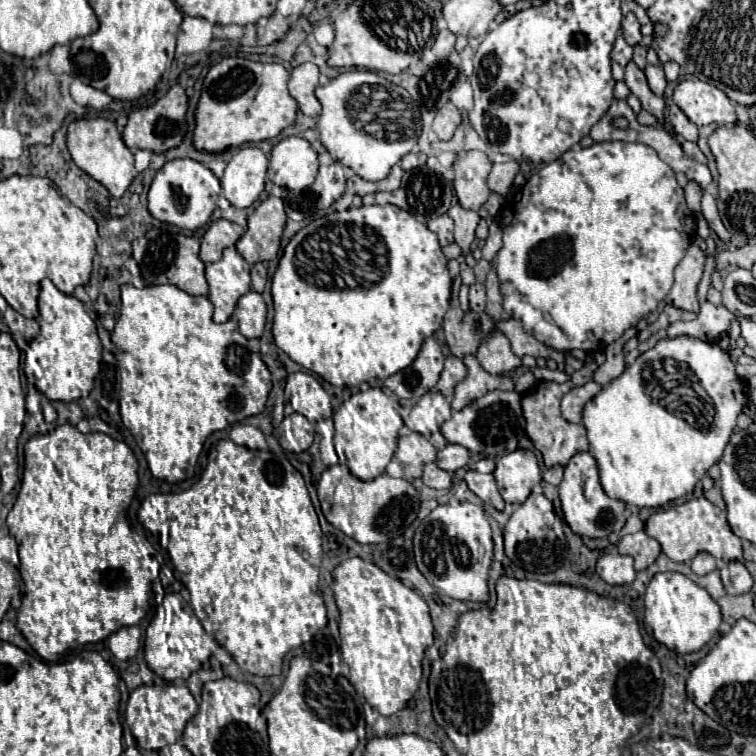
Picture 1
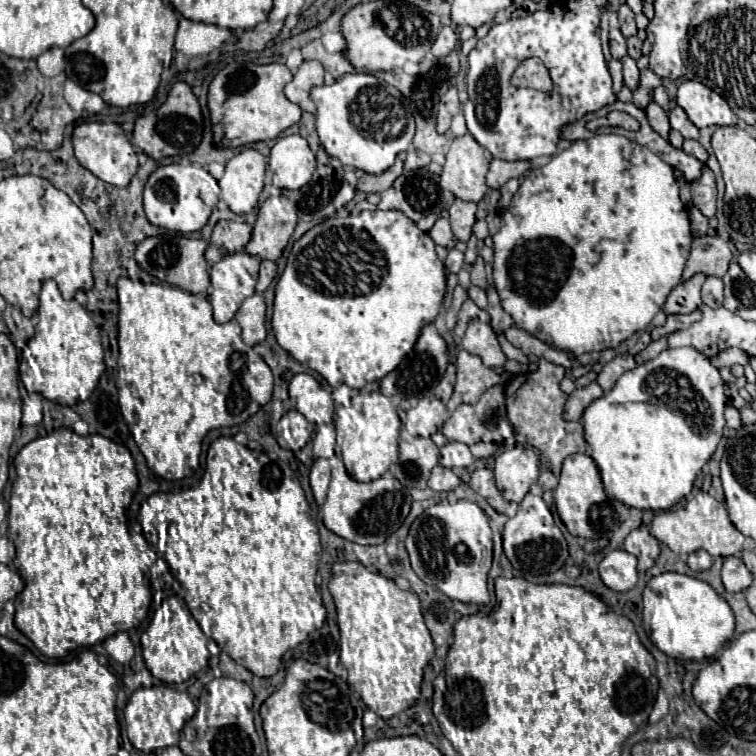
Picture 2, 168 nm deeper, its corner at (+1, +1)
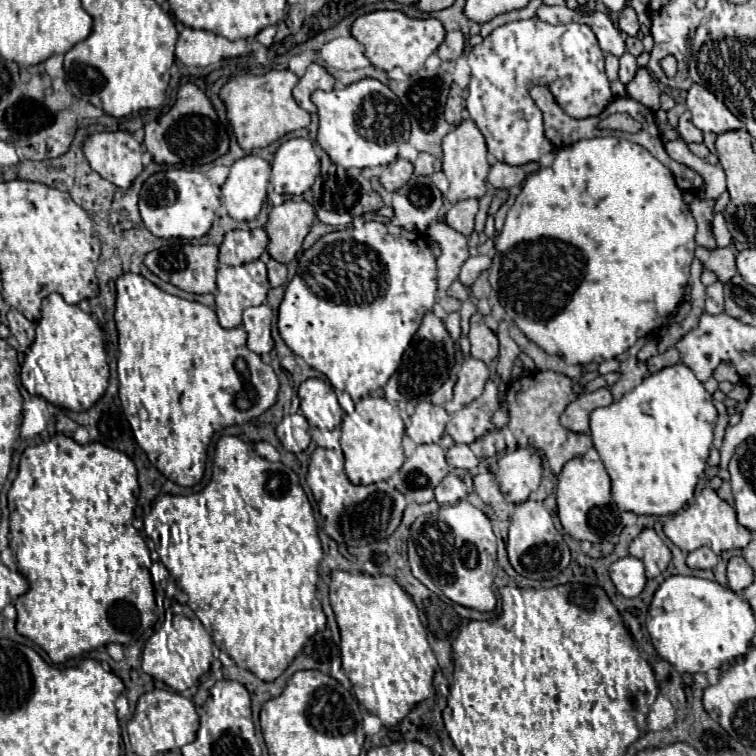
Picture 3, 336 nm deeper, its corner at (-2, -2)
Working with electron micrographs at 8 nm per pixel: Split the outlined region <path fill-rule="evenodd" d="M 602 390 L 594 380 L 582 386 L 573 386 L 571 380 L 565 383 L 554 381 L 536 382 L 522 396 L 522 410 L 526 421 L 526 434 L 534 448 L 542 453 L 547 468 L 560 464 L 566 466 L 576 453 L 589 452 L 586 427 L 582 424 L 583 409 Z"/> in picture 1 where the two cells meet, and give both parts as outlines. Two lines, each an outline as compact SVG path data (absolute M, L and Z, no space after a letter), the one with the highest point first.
M571 380L565 383L554 381L536 382L522 396L522 410L526 421L526 434L532 440L534 448L542 453L544 465L547 468L560 464L566 466L576 453L589 452L586 427L562 418L561 400L565 393L573 388Z
M594 380L582 386L573 386L568 393L562 396L562 418L570 423L582 424L583 409L586 402L590 402L602 390L602 386Z

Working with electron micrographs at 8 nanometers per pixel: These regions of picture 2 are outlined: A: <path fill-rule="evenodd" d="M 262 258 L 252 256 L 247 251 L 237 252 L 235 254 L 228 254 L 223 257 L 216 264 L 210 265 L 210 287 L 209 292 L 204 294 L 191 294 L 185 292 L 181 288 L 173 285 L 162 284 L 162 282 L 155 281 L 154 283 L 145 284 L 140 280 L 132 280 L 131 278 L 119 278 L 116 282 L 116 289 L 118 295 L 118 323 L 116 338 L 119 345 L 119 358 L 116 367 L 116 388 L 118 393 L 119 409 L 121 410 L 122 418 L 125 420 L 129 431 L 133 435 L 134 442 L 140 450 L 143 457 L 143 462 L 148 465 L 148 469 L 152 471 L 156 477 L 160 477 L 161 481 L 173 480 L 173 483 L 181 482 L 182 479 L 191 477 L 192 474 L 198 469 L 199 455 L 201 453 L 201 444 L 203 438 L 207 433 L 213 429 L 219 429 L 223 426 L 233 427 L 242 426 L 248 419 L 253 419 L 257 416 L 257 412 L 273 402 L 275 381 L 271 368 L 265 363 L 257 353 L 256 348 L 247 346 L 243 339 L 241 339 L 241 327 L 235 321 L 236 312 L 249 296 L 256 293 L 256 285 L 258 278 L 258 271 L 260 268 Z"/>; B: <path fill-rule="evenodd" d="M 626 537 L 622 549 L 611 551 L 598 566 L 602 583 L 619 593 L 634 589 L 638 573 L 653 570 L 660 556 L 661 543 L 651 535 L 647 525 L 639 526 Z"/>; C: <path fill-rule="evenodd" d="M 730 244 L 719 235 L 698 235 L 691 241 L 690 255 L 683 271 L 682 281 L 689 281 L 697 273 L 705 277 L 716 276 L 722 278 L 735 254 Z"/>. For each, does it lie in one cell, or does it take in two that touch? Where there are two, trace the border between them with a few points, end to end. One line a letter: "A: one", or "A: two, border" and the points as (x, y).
A: two, border (207, 294), (212, 318), (215, 321), (223, 323), (234, 319)
B: two, border (622, 549), (628, 551), (636, 558), (636, 567), (639, 571)
C: one

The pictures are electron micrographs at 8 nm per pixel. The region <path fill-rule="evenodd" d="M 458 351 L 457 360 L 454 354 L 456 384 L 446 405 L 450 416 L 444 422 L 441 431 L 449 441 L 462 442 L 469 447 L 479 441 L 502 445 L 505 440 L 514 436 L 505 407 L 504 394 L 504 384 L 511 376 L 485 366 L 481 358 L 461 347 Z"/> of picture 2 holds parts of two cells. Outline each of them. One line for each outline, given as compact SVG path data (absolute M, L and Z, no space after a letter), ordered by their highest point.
M458 348L459 354L457 354L457 360L455 359L454 354L454 362L456 365L456 384L454 386L451 399L447 401L447 410L450 413L458 408L461 404L474 404L478 402L479 398L491 388L491 386L495 385L504 385L506 380L508 380L511 376L508 373L503 371L491 369L481 361L481 358L475 356L475 354L471 354L467 352L467 350Z
M504 385L491 386L474 404L461 404L450 413L441 431L449 441L462 442L469 447L479 441L502 445L505 440L513 437L513 426L509 422L505 407Z

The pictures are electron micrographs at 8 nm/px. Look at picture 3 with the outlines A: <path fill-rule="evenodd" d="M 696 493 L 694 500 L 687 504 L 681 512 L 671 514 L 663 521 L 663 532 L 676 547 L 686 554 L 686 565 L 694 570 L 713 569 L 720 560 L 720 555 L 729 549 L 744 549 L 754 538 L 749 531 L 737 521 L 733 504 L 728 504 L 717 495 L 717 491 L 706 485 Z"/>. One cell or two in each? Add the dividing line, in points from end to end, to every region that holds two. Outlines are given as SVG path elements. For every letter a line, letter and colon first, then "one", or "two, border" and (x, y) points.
A: two, border (686, 554), (700, 546), (707, 546), (719, 556)

